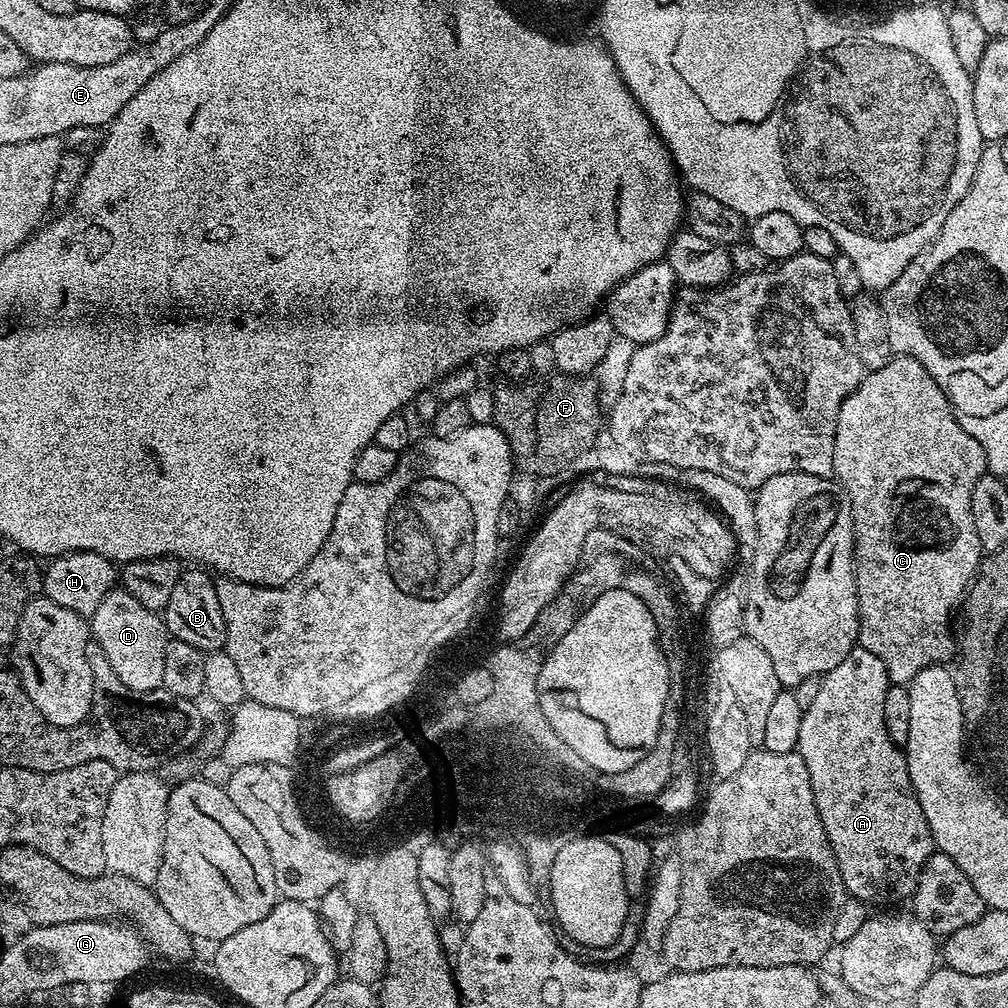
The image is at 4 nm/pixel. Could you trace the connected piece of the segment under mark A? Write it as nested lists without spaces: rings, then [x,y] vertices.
[[[859,646],[850,650],[834,670],[825,672],[821,676],[821,686],[815,701],[809,709],[804,710],[802,727],[798,730],[798,742],[796,751],[800,753],[802,762],[806,762],[806,770],[810,770],[810,786],[814,786],[814,802],[818,806],[818,814],[822,818],[822,826],[826,830],[826,838],[834,850],[834,858],[838,862],[838,874],[842,874],[844,891],[851,899],[861,900],[864,904],[875,906],[875,904],[896,904],[900,898],[911,897],[912,891],[920,877],[922,866],[932,857],[934,845],[932,843],[932,831],[926,822],[926,814],[922,814],[922,806],[916,797],[914,786],[910,782],[910,770],[908,769],[907,755],[886,734],[886,718],[882,718],[882,706],[886,702],[886,690],[890,687],[888,671],[878,658],[878,654],[870,654],[870,650]]]

